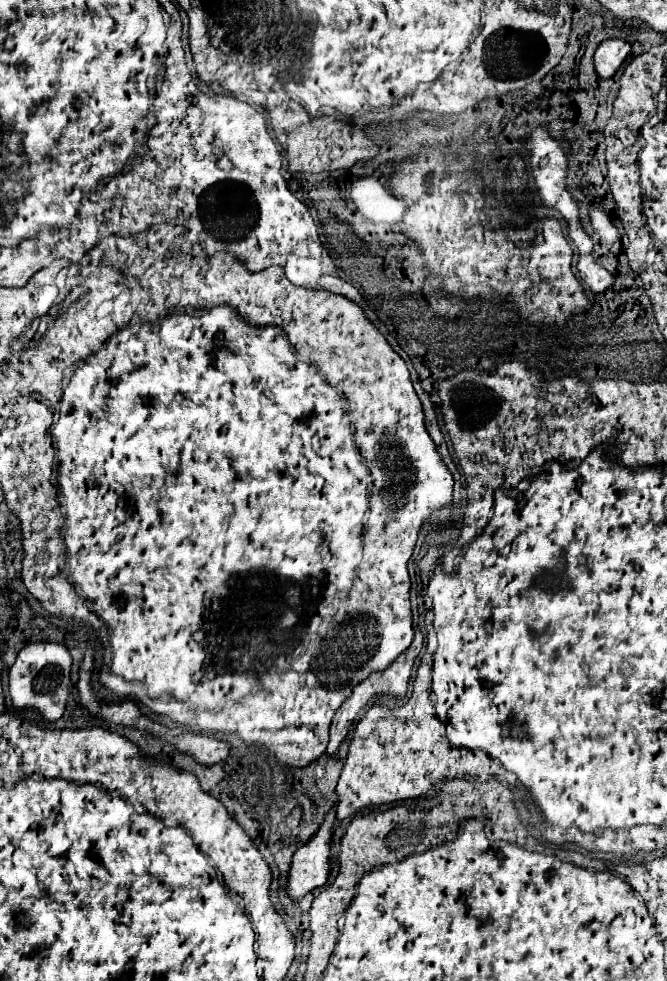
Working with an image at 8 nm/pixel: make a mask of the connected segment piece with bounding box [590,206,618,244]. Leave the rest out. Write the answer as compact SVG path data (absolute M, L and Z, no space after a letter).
M592 206L590 216L592 216L592 226L594 226L594 230L598 232L600 240L606 240L608 244L614 244L614 242L618 240L618 230L616 230L614 224L610 222L610 218L608 218L598 206Z

